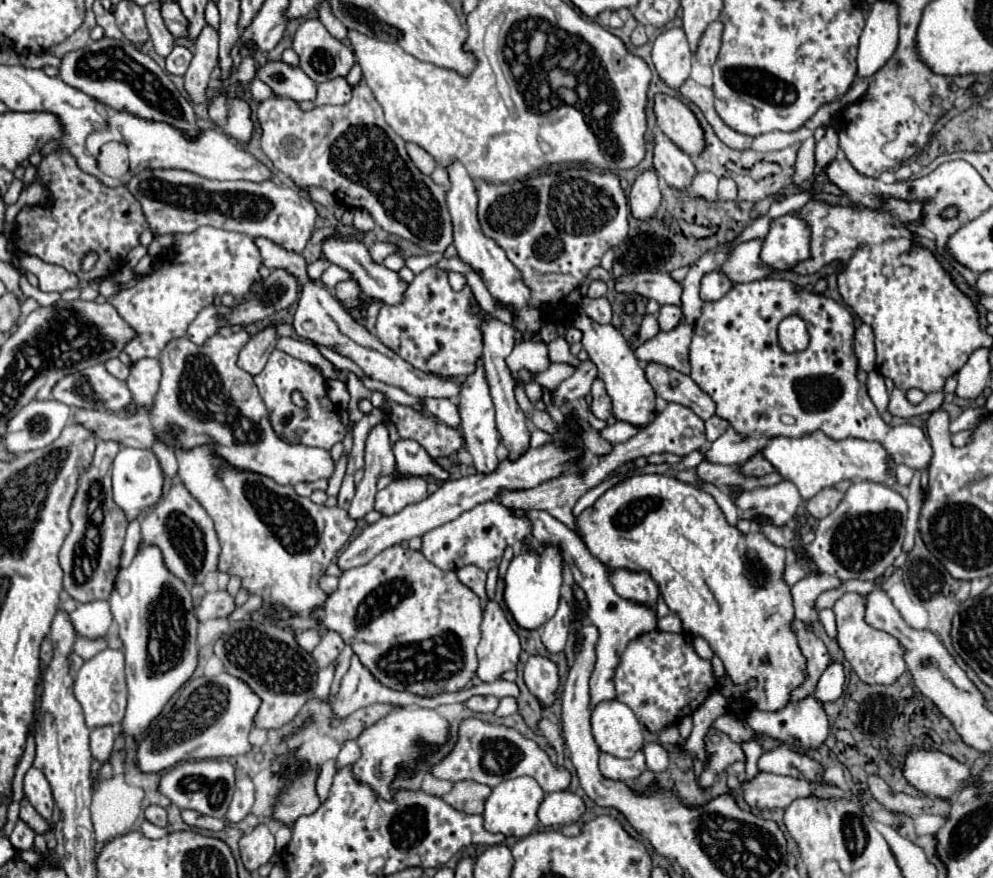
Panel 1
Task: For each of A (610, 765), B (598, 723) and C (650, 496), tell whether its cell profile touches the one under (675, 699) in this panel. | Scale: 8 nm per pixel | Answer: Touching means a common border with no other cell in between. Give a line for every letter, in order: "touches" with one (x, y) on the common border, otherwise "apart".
A: apart
B: touches (632, 711)
C: touches (733, 683)

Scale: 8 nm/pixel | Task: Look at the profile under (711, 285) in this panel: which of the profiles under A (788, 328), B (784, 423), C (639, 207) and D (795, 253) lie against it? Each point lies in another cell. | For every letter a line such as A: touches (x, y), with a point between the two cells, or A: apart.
A: apart
B: touches (722, 296)
C: apart
D: apart

